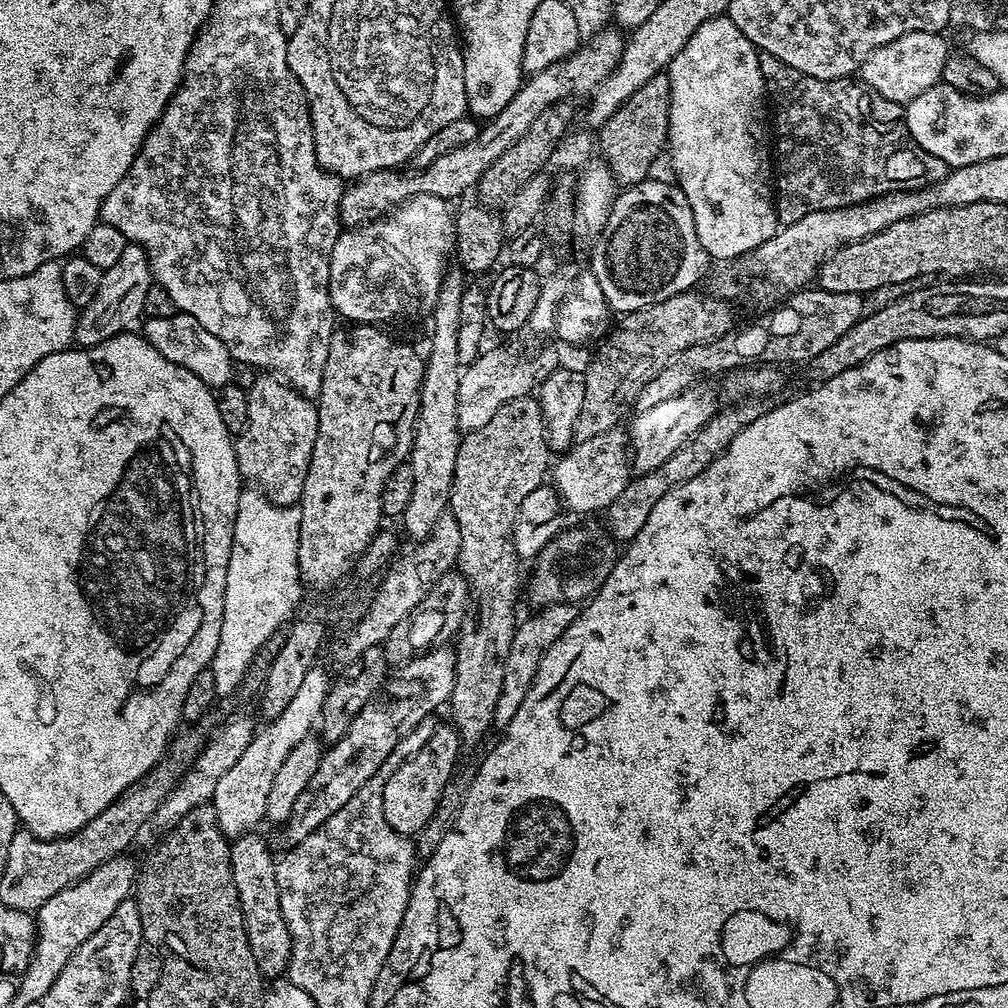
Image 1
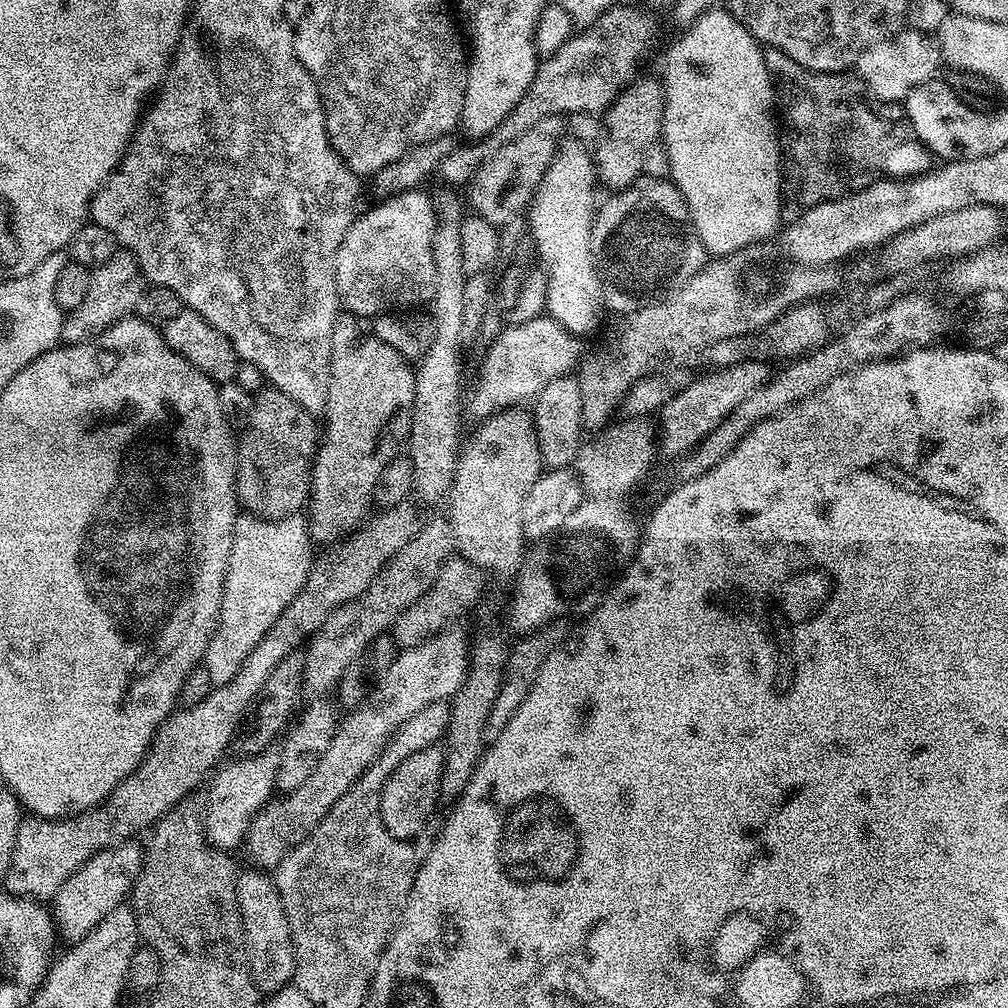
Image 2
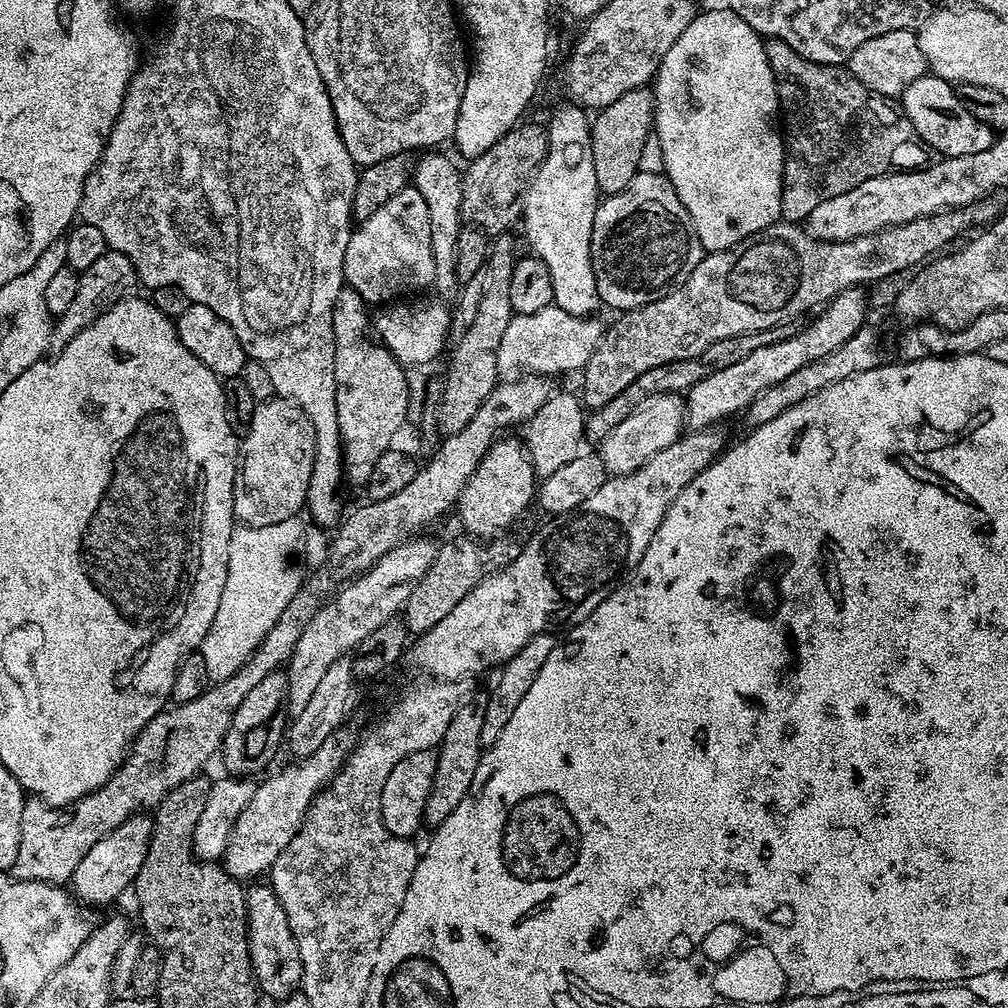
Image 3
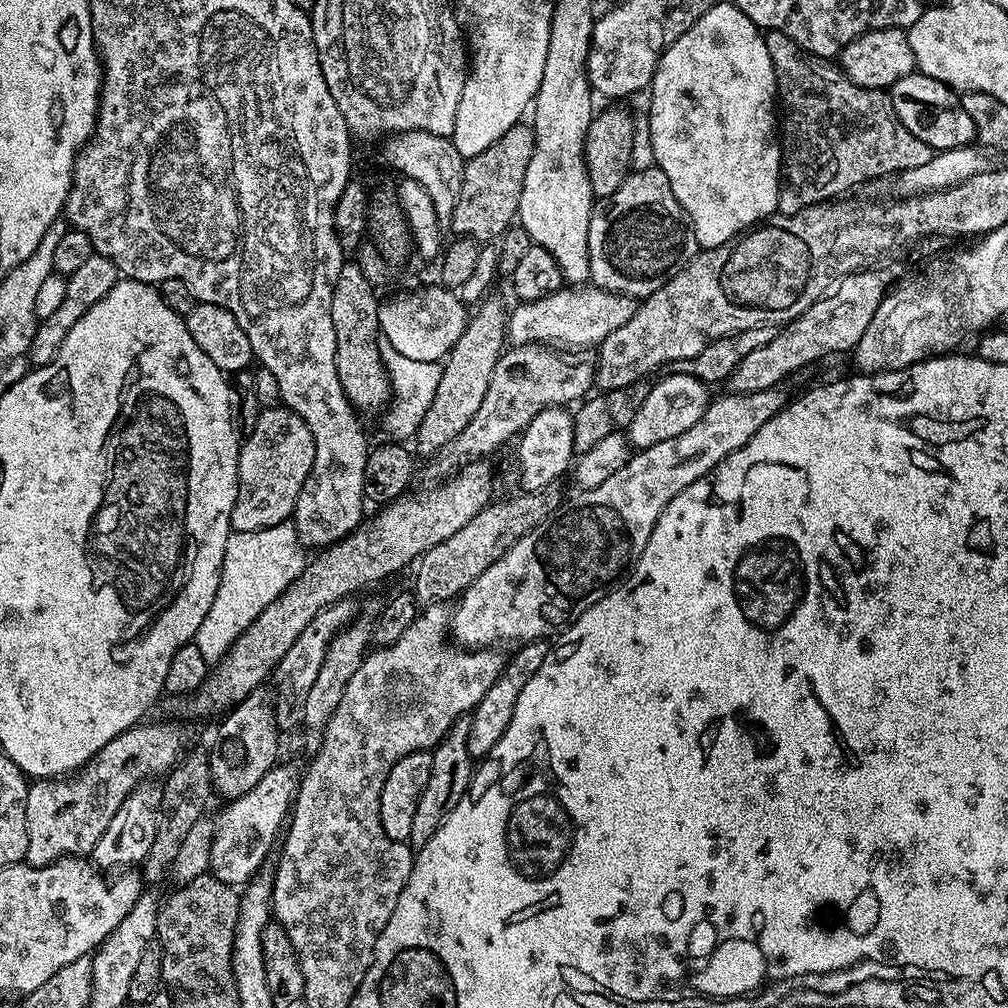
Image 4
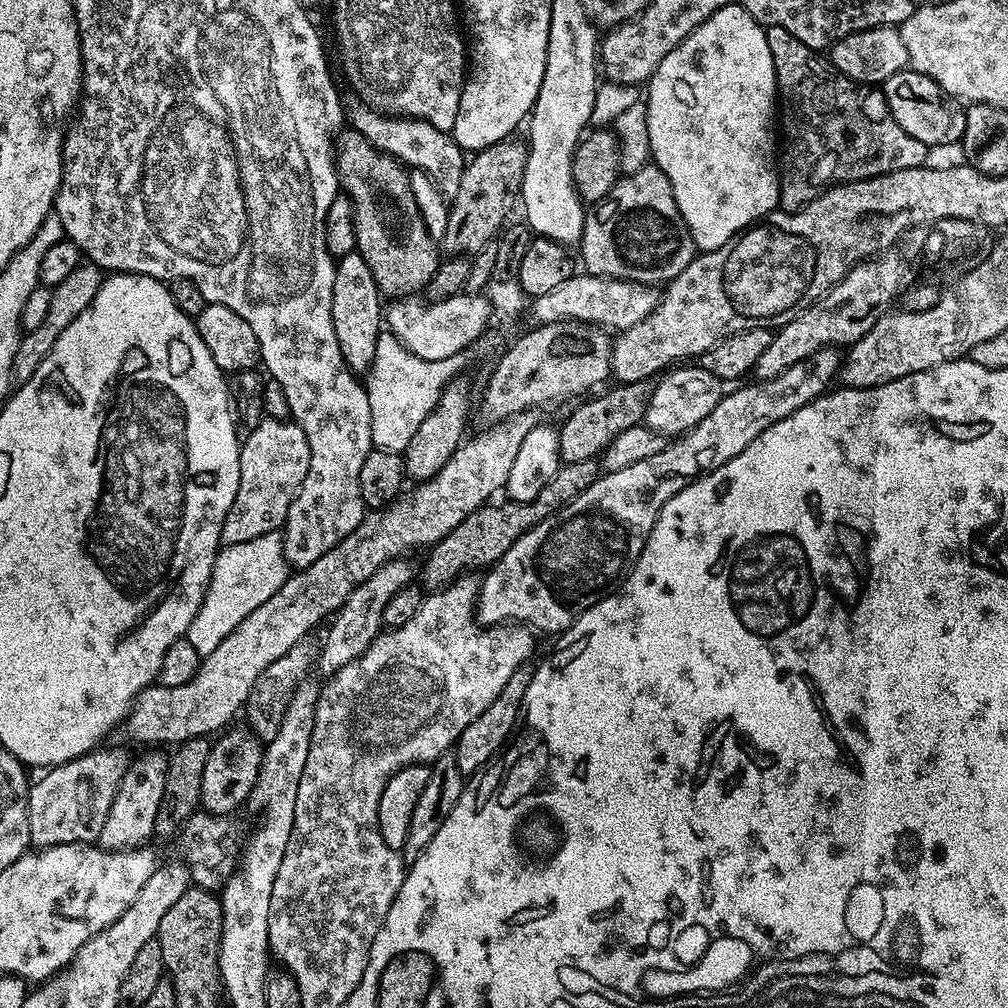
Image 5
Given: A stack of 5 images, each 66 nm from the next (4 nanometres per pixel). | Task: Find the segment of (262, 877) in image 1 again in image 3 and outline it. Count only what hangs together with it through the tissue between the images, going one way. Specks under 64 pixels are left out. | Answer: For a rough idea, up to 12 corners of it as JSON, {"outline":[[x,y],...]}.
{"outline":[[271,885],[245,891],[253,979],[272,1001],[303,985],[301,955]]}

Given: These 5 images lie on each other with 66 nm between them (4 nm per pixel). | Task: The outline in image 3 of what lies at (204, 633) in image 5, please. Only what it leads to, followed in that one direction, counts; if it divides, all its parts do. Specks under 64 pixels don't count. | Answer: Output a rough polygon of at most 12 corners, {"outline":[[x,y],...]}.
{"outline":[[233,527],[198,649],[221,684],[303,586],[304,528]]}

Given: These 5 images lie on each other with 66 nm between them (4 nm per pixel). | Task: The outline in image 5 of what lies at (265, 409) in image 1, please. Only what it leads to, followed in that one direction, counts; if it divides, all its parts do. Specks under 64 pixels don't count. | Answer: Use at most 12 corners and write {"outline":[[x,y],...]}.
{"outline":[[295,420],[243,437],[225,545],[280,532],[310,470]]}

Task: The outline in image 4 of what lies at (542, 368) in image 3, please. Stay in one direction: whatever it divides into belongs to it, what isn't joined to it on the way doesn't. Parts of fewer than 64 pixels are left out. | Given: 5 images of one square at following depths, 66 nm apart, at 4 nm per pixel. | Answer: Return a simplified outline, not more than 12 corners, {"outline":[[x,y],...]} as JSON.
{"outline":[[565,286],[511,309],[507,339],[584,350],[630,322],[631,296]]}

